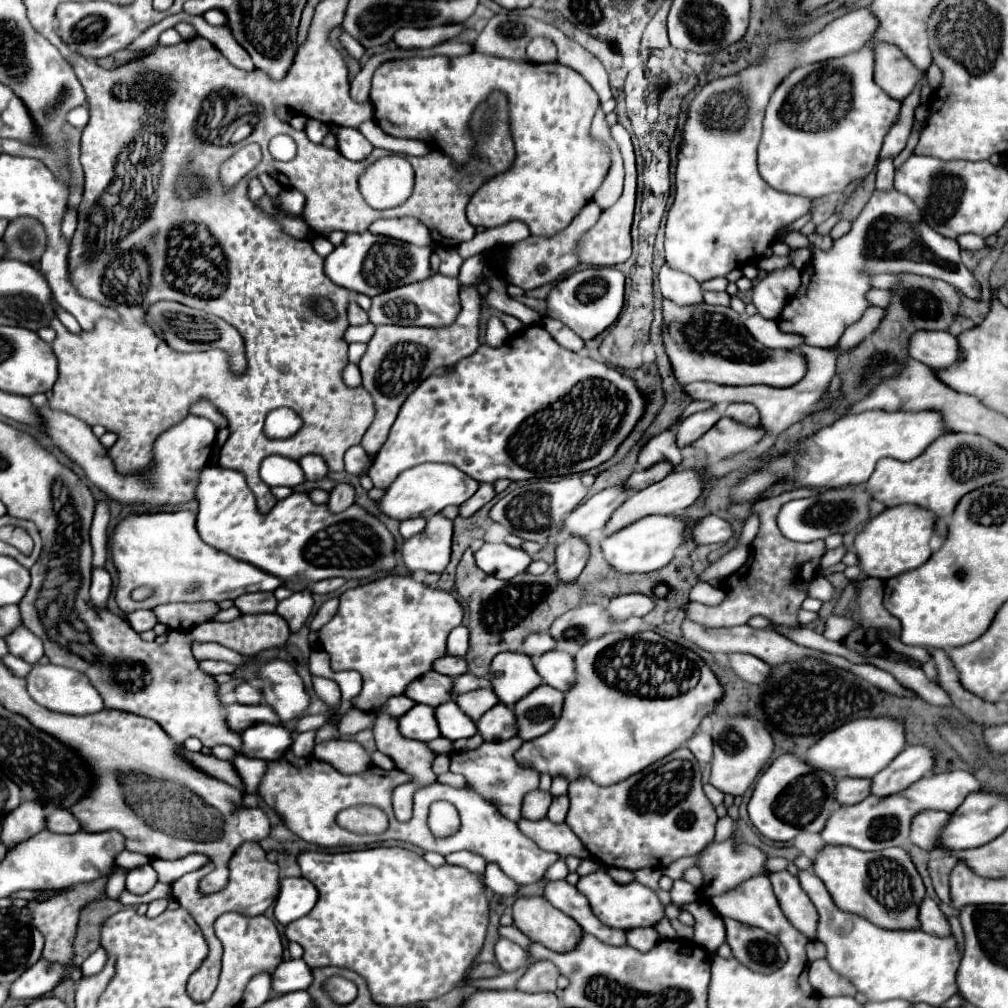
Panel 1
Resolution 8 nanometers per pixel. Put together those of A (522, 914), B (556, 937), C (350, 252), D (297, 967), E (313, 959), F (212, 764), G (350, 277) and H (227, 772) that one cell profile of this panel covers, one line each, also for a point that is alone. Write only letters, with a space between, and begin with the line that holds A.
A B
C G
D
E
F H

